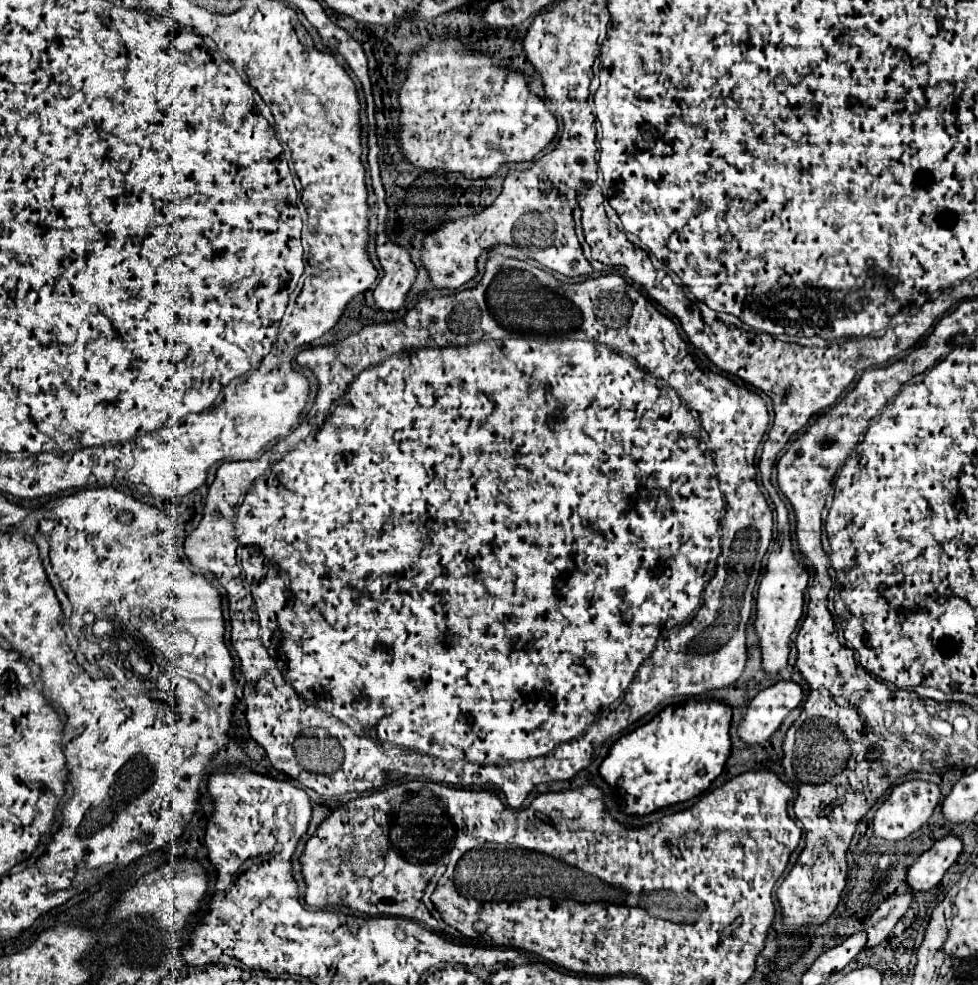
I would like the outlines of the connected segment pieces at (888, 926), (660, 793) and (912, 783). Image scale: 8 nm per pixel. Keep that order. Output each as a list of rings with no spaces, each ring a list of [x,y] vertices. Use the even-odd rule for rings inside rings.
[[[907,892],[903,896],[891,896],[879,906],[879,910],[865,922],[865,928],[863,928],[867,932],[865,948],[877,946],[889,936],[897,920],[907,912],[911,900],[913,900],[913,894]]]
[[[695,702],[663,708],[645,726],[621,736],[601,762],[601,778],[617,788],[625,816],[647,816],[667,806],[687,802],[705,792],[723,772],[731,754],[731,706],[723,702]]]
[[[907,780],[899,786],[895,786],[893,792],[887,796],[887,800],[875,812],[875,818],[871,822],[873,834],[877,838],[889,840],[889,842],[905,840],[909,834],[917,832],[929,820],[935,806],[939,804],[939,796],[941,796],[939,786],[931,784],[931,782],[923,782],[923,780]]]

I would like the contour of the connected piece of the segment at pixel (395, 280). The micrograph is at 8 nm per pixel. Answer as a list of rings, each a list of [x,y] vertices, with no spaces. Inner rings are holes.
[[[377,232],[375,252],[383,268],[383,278],[373,290],[377,308],[381,310],[399,310],[405,302],[409,288],[415,282],[417,270],[405,248],[395,246],[385,232]]]

